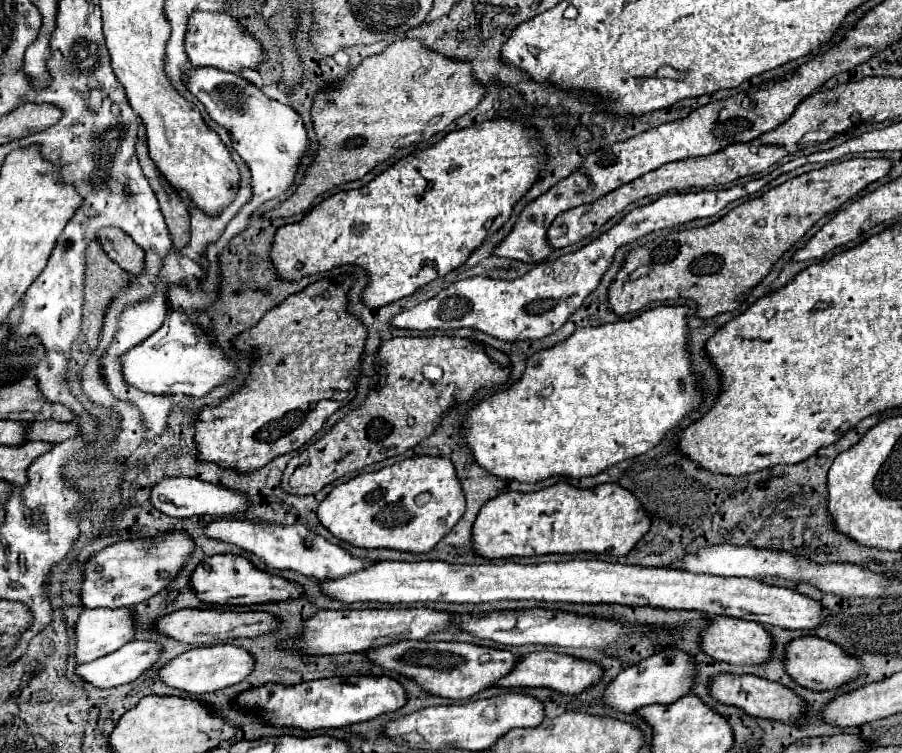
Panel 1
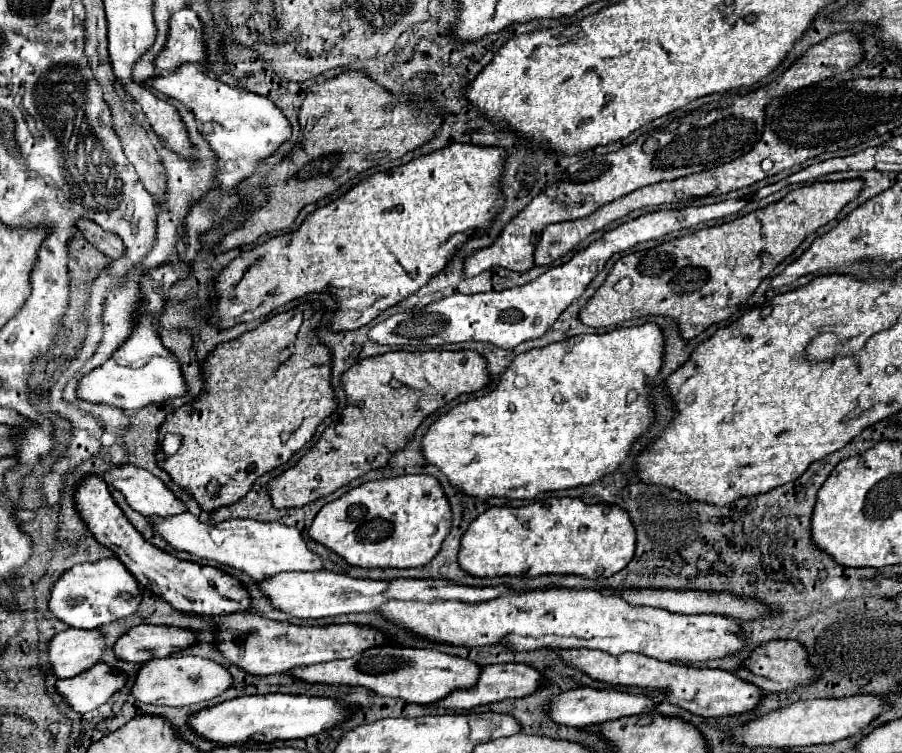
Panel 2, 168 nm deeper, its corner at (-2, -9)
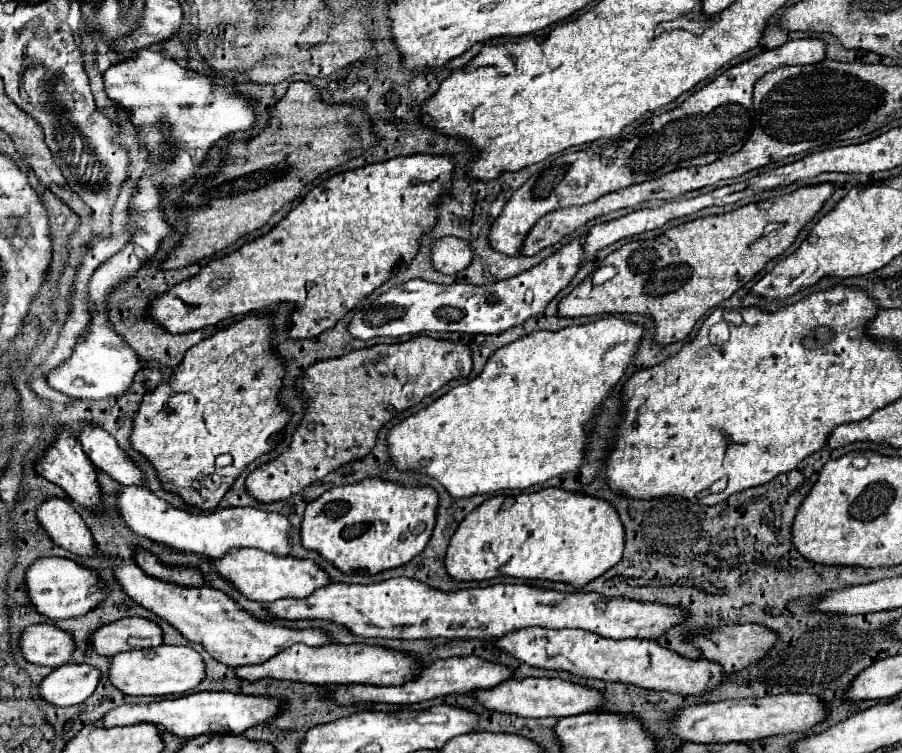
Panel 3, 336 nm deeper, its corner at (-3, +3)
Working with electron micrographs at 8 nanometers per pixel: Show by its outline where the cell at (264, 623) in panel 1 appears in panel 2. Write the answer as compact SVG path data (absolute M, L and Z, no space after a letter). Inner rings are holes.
M136 625L114 645L116 655L128 663L168 657L178 651L190 651L198 643L198 631L168 625Z

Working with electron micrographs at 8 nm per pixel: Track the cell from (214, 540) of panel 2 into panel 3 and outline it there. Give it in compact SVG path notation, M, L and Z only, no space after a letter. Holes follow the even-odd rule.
M119 487L115 491L115 507L125 525L141 537L149 537L157 543L165 543L177 549L201 553L207 557L221 557L233 547L259 547L261 551L275 555L289 555L289 521L279 513L267 513L255 507L229 507L213 513L187 513L171 507L163 499L155 497L147 487Z

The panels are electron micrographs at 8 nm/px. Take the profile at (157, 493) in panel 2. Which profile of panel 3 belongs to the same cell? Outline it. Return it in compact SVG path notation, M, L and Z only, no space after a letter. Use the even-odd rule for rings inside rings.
M85 425L77 439L97 469L103 469L121 485L143 485L143 473L123 453L123 449L117 447L117 441L107 431L97 425Z

